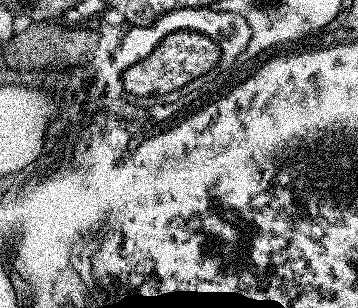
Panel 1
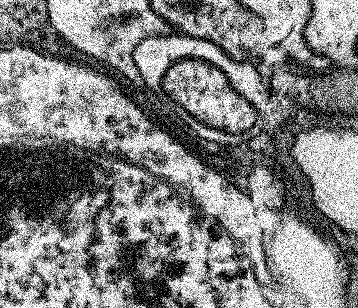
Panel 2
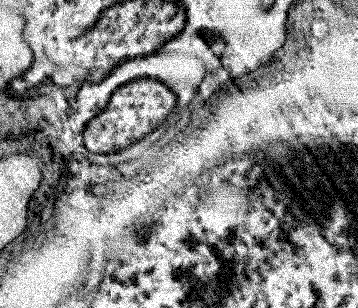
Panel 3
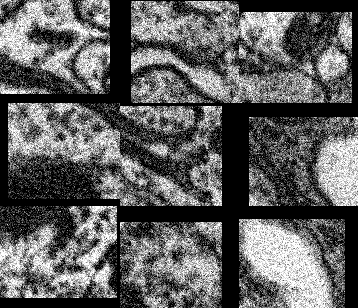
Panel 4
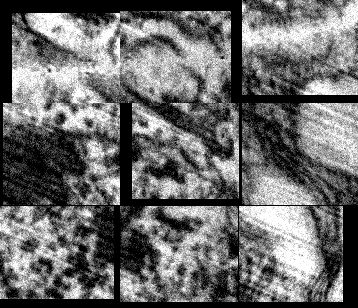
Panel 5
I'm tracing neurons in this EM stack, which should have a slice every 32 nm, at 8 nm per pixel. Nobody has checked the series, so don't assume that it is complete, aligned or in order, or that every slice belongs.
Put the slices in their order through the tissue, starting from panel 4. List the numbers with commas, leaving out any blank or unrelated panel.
4, 5, 1, 3, 2

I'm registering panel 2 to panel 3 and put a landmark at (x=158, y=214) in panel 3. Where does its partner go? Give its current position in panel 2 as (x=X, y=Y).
(x=195, y=210)

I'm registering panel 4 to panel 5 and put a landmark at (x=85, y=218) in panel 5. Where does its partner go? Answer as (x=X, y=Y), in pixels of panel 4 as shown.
(x=97, y=254)

